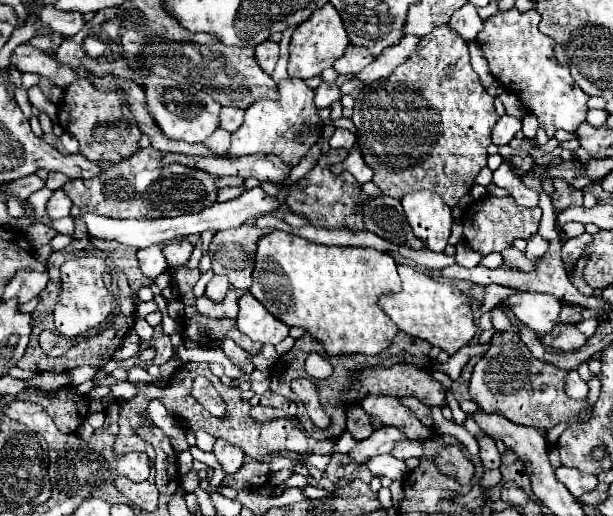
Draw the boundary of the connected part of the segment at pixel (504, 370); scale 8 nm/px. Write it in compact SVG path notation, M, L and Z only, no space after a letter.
M496 333L490 341L488 353L476 363L470 379L470 397L482 413L496 413L516 425L530 425L536 429L550 429L566 421L578 425L574 419L586 407L586 401L572 399L564 393L564 377L568 371L554 369L532 357L518 333Z

